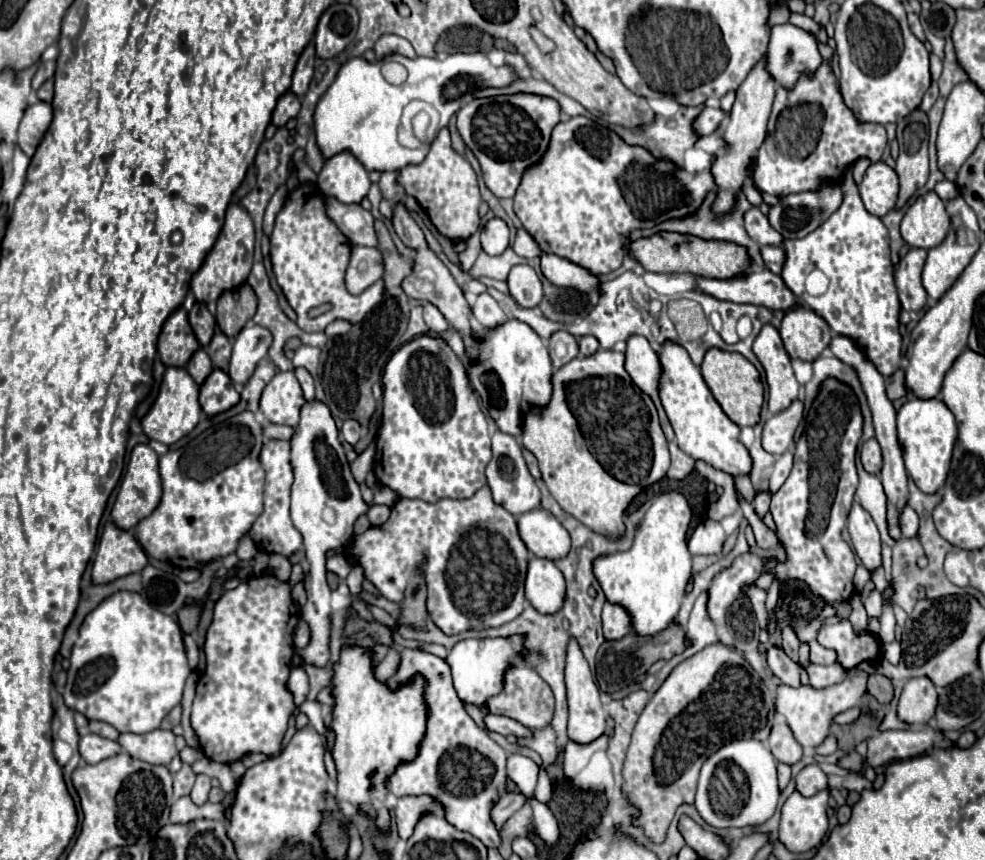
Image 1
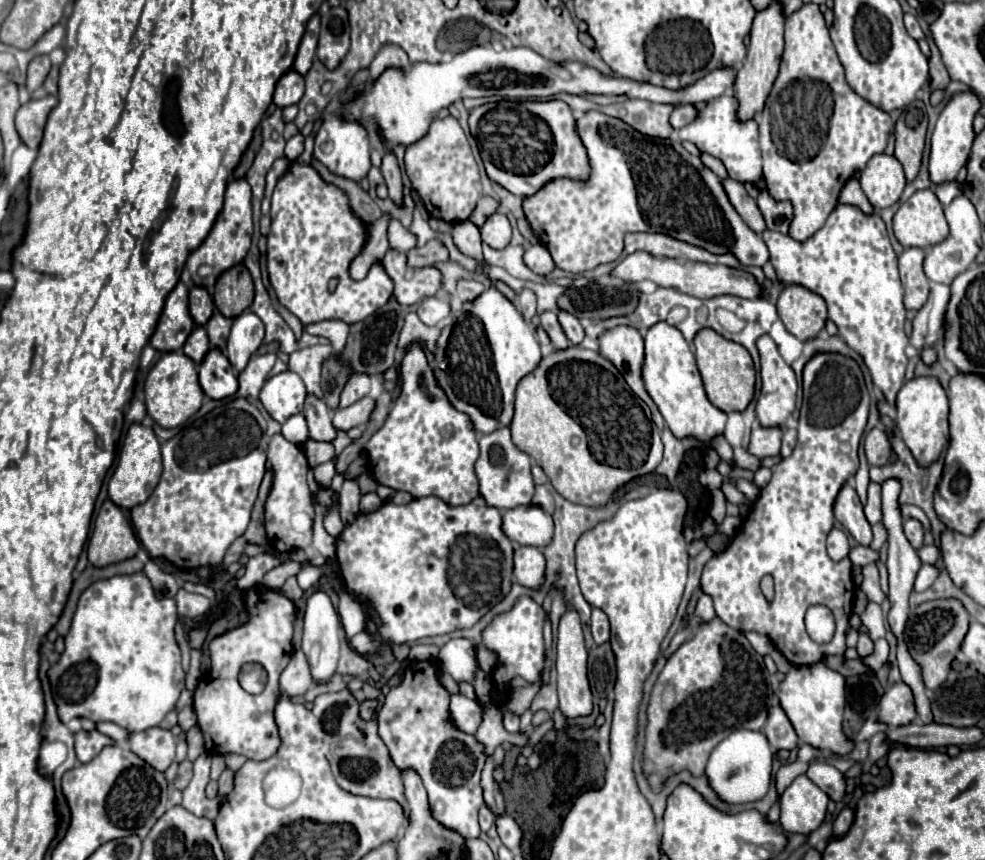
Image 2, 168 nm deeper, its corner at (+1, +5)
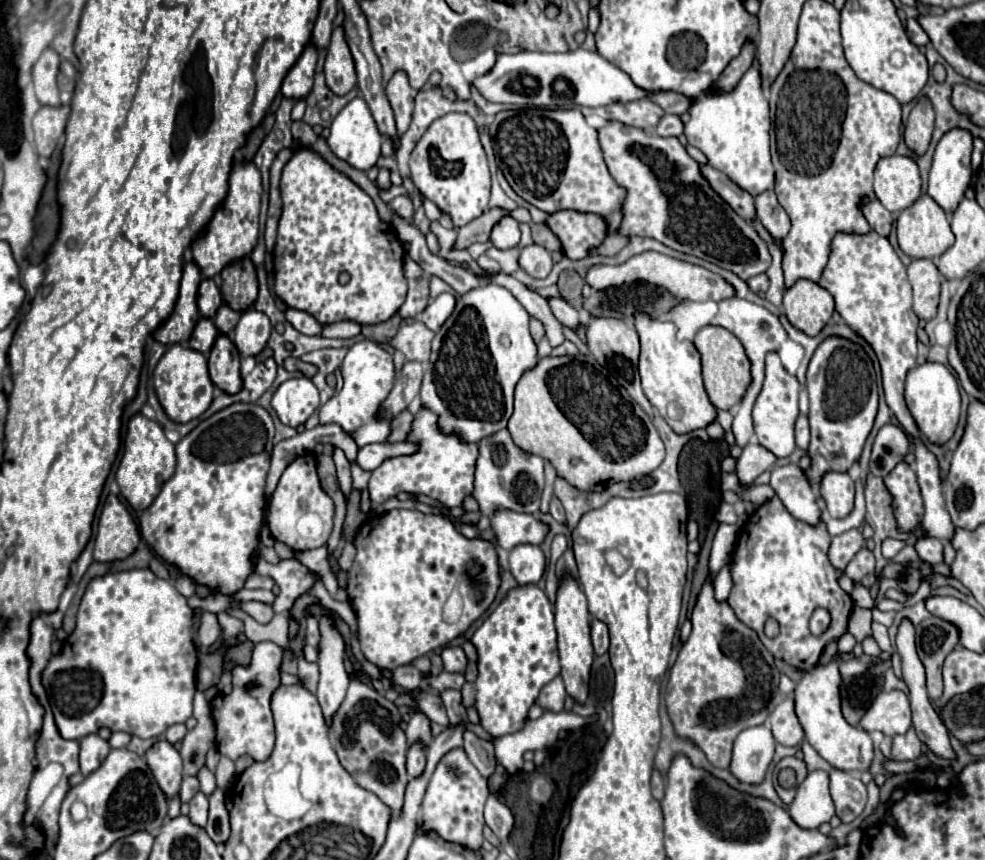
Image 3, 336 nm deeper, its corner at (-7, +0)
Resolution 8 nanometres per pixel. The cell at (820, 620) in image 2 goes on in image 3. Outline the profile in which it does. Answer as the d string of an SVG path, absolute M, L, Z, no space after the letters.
M816 609L812 619L810 619L810 631L818 637L818 635L822 635L828 629L828 625L830 625L828 609Z

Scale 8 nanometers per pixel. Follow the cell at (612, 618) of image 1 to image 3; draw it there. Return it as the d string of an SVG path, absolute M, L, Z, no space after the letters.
M592 619L592 645L594 645L596 655L604 655L610 645L608 625L602 623L600 619Z

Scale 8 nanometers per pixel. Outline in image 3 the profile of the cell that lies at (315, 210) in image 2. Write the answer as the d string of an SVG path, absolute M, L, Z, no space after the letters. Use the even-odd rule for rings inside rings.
M308 147L298 149L294 153L294 157L288 161L288 165L284 167L282 181L280 181L280 193L282 193L282 217L280 217L280 223L278 223L278 241L276 241L276 247L274 247L274 279L276 279L274 291L276 291L276 295L288 307L310 313L320 325L330 325L330 323L336 323L336 321L356 321L358 325L374 325L374 323L388 321L400 309L400 305L404 303L404 297L406 297L406 277L404 277L404 271L402 271L404 247L402 247L394 227L390 223L380 221L372 199L358 185L352 185L352 181L348 181L348 177L344 177L342 173L336 173L336 169L332 169L326 161L320 161L320 155L312 153L312 149L308 149ZM342 271L346 271L350 275L350 281L346 285L338 283L338 275Z

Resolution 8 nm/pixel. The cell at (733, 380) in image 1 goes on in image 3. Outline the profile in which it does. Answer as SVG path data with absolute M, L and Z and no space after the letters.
M712 325L702 327L696 333L694 345L696 345L696 349L702 355L704 387L706 387L706 393L708 393L712 405L716 409L726 409L728 411L732 405L736 405L736 403L742 401L746 389L752 383L750 359L748 359L744 347L740 345L740 341L732 333L728 333L728 329L724 329L724 327L712 327Z

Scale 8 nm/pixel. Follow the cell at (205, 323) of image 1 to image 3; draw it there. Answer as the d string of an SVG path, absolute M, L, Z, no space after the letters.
M204 279L200 283L200 291L198 291L198 309L200 309L200 315L212 319L216 315L220 305L222 305L222 295L220 295L218 287L214 285L214 281Z

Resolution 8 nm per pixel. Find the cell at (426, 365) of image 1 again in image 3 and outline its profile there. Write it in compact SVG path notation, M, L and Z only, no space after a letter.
M426 407L414 415L412 429L408 433L408 443L418 445L418 451L402 457L388 457L380 467L372 471L370 477L370 499L372 503L384 503L388 497L400 491L422 493L444 505L444 509L462 507L464 499L474 493L474 469L478 459L478 445L464 443L456 433L444 433L438 425L438 415Z

